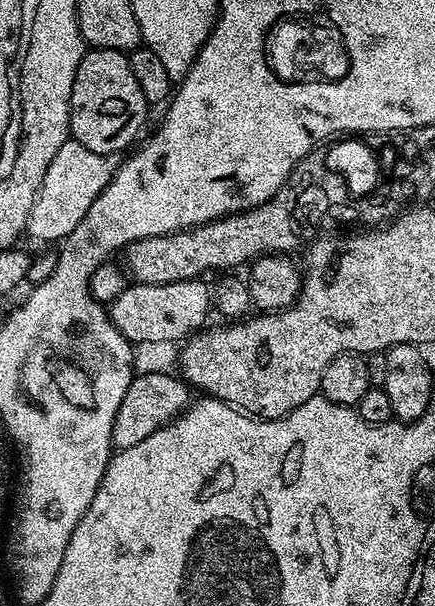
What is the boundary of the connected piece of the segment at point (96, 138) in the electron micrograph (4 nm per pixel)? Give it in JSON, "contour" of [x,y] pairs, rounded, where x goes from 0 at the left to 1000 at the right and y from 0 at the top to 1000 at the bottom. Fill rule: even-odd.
{"contour":[[[221,78],[200,83],[195,89],[191,89],[184,107],[175,114],[175,127],[166,134],[166,153],[161,155],[161,219],[177,236],[193,239],[193,246],[211,246],[211,252],[230,252],[232,256],[248,256],[255,259],[269,257],[269,249],[285,248],[287,243],[324,219],[326,208],[336,203],[336,182],[340,182],[340,172],[336,168],[336,162],[331,160],[331,147],[322,147],[322,140],[313,134],[313,125],[303,120],[299,92],[292,86]]]}

